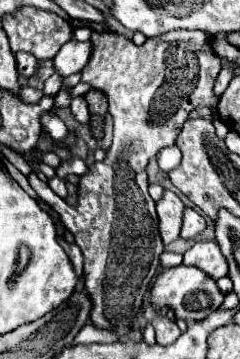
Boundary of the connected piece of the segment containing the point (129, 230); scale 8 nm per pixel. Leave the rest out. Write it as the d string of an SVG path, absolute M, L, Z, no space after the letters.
M180 29L180 31L164 33L160 37L146 39L144 45L136 47L124 35L116 35L112 32L92 33L92 39L90 39L92 55L86 67L80 71L80 77L82 77L80 81L88 83L90 89L102 91L108 99L108 113L114 119L114 139L110 149L106 151L106 159L102 163L94 163L94 167L90 167L88 173L80 177L76 207L70 207L64 199L60 199L54 191L50 191L50 187L44 181L40 181L34 173L30 173L28 177L32 189L60 215L62 225L74 235L76 245L82 249L84 287L92 299L90 321L98 329L116 331L120 339L128 335L134 319L142 311L146 291L158 271L160 255L164 251L162 239L158 235L158 215L154 209L156 203L148 193L148 175L146 175L148 159L154 157L162 147L174 145L178 131L182 129L182 123L188 119L194 107L206 105L216 109L218 99L212 87L222 69L222 59L214 51L212 43L222 37L224 35L212 35L198 29L196 31Z

